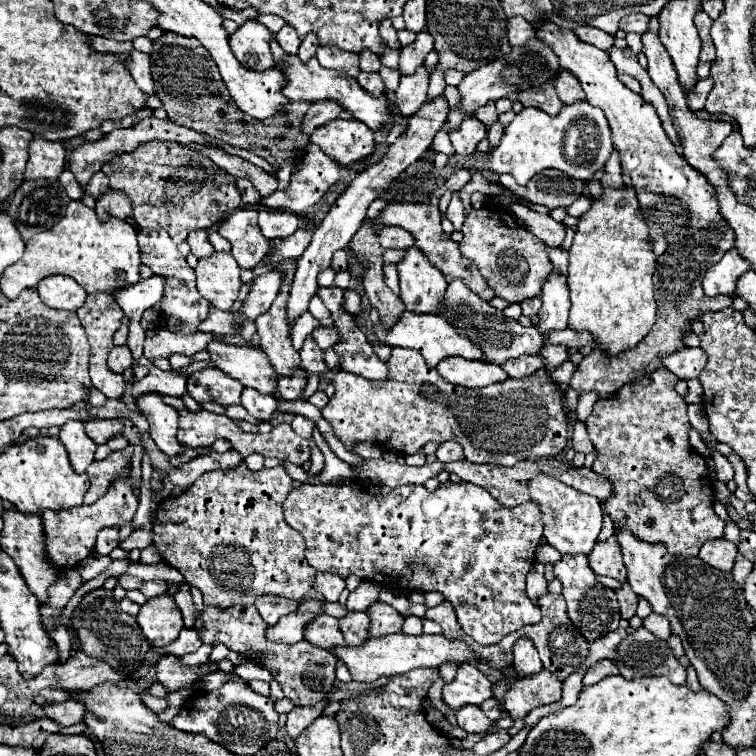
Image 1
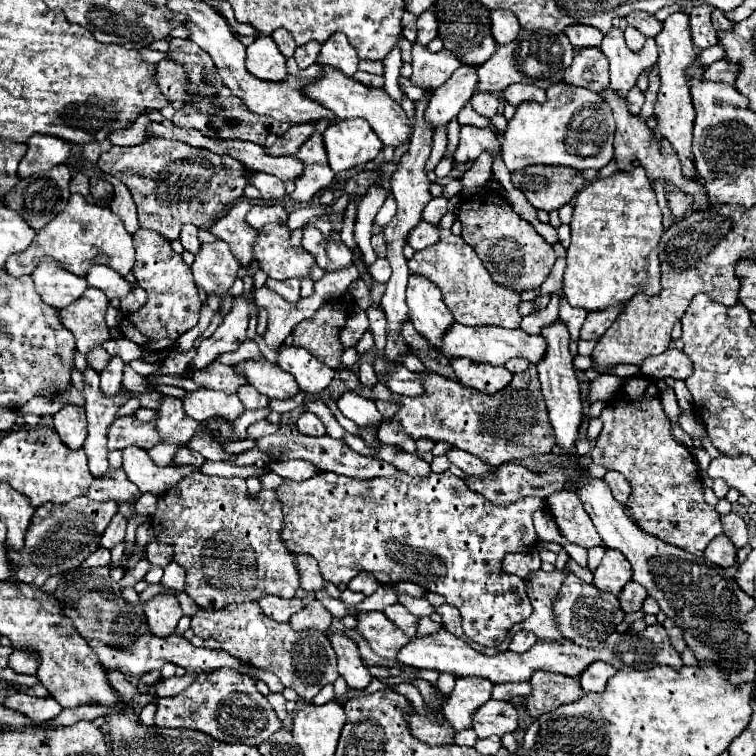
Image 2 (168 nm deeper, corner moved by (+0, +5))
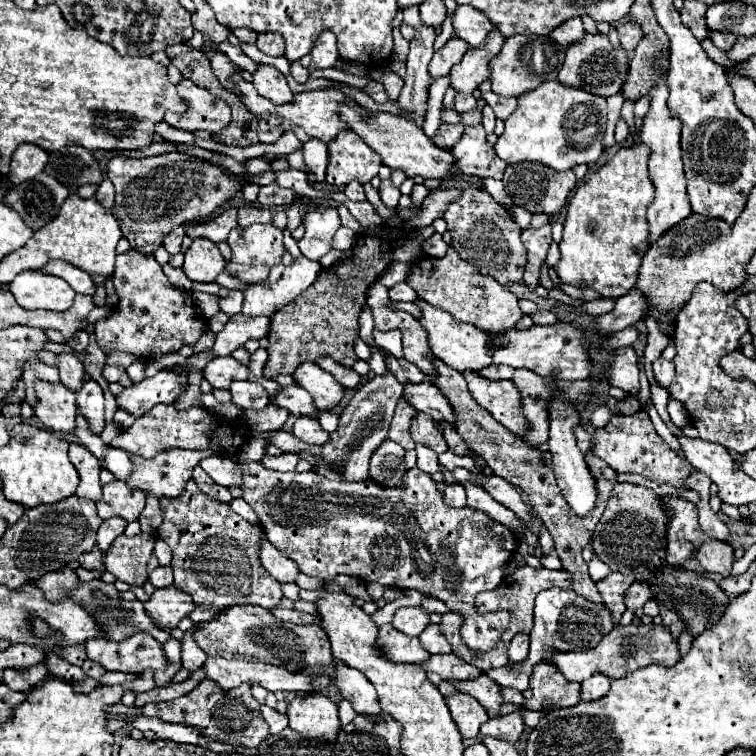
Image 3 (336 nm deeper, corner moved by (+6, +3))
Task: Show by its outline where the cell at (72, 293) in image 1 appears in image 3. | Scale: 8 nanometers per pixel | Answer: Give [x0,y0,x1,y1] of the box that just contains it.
[10,271,74,311]

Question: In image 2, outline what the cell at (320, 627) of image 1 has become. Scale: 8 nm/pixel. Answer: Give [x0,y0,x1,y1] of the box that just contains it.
[326,631,372,689]

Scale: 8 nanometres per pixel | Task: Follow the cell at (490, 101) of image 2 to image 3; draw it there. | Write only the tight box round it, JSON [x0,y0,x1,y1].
[454,93,476,113]

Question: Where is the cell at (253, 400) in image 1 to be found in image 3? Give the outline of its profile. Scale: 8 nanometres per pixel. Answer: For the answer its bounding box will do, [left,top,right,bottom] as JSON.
[230,381,270,409]

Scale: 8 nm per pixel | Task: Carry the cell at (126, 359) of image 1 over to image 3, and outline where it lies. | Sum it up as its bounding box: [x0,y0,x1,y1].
[78,381,104,435]

